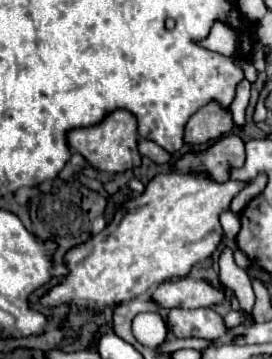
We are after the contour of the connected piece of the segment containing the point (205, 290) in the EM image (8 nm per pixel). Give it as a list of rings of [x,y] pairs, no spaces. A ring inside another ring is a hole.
[[[174,279],[160,283],[154,301],[160,301],[164,309],[198,309],[222,303],[226,299],[226,289],[222,285],[212,285],[204,279]]]

